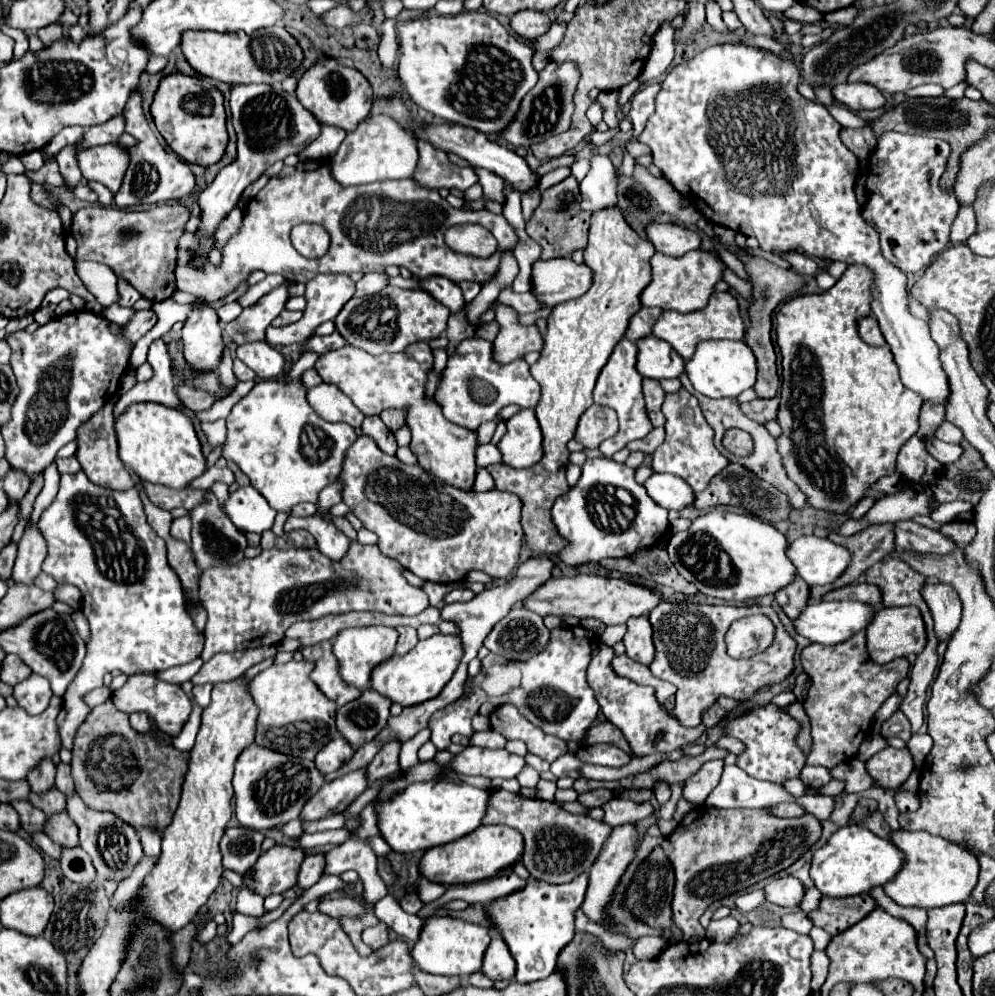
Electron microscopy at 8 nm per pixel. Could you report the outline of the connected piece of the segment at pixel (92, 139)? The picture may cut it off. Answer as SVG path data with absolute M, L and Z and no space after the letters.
M114 116L112 120L108 120L108 124L100 124L100 126L94 126L90 130L86 130L80 148L118 142L122 132L124 132L124 116Z

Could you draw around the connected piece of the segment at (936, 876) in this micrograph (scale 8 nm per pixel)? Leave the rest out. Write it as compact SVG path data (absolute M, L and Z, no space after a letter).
M894 830L890 832L890 842L900 848L906 856L904 868L890 880L884 890L900 906L918 906L918 908L936 908L956 902L966 902L972 888L978 882L978 860L960 846L934 836L930 832L910 832Z

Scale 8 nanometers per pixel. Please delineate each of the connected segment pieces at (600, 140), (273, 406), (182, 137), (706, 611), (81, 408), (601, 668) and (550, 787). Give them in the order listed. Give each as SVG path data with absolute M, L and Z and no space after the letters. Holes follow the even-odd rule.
M619 127L614 129L609 129L606 132L600 132L595 130L590 136L591 143L596 145L602 145L607 140L613 138L616 135L616 133L618 133L619 131L620 131Z
M304 352L286 376L278 380L258 380L250 394L242 398L226 418L228 438L222 456L242 468L272 508L286 514L300 502L318 500L320 490L338 478L344 452L358 438L350 424L332 424L320 418L306 402L306 388L300 378L316 360L316 352Z
M182 72L168 74L160 80L154 102L150 106L150 114L166 144L186 162L210 166L222 158L228 144L228 132L224 96L216 86L208 84L202 78L186 76Z
M660 602L650 614L650 624L654 628L654 646L656 646L656 658L650 664L650 670L654 676L658 676L660 680L668 680L672 682L678 692L676 692L676 702L672 708L672 714L676 716L676 720L680 720L680 724L684 726L696 726L702 720L702 712L706 708L710 708L714 704L714 700L722 694L728 698L736 698L736 700L744 700L750 694L758 692L764 686L772 686L780 680L784 680L790 672L792 672L792 656L796 650L796 642L786 634L782 622L778 620L776 612L768 606L732 606L732 604L720 604L720 606L706 606L706 604L688 604L688 602L678 602L678 604L670 604L670 602ZM752 614L764 614L772 620L776 632L774 632L774 642L762 654L756 654L752 658L730 658L726 652L726 632L730 628L730 624L738 618L744 616L752 616Z
M84 310L84 312L72 312L68 316L56 316L52 322L38 326L36 332L14 332L8 336L8 344L12 348L12 370L20 386L20 394L12 406L12 416L8 424L2 426L2 436L6 442L6 458L10 466L24 470L30 478L36 472L42 472L56 456L56 452L68 444L70 440L76 440L76 430L92 412L98 412L106 400L114 396L120 384L120 376L124 374L128 366L128 342L136 342L142 338L152 326L156 324L156 314L152 310L140 310L126 326L124 326L124 338L120 340L114 334L110 334L106 320Z
M592 644L592 660L588 664L588 684L596 694L596 700L604 712L604 716L622 730L624 738L628 740L632 748L632 756L644 758L650 754L668 754L676 748L682 748L686 744L692 744L700 738L700 734L706 730L704 724L696 728L684 728L680 726L664 708L656 702L654 690L650 686L640 686L628 678L620 678L612 672L610 660L614 656L614 650L604 644Z
M540 779L536 786L536 797L542 800L553 801L556 790L556 783Z

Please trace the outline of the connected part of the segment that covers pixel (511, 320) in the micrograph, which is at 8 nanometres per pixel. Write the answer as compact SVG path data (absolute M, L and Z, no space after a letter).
M496 302L496 320L500 324L500 334L494 340L494 358L502 364L508 364L528 352L542 350L544 338L536 324L524 326L518 322L514 308Z

